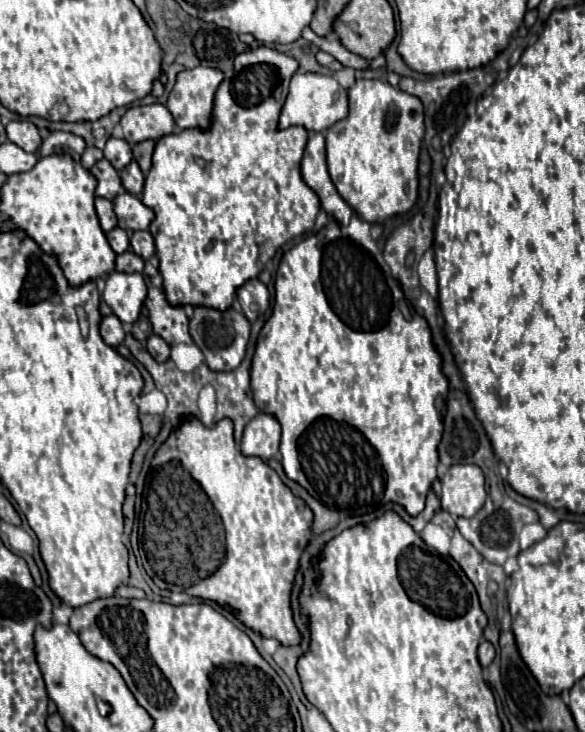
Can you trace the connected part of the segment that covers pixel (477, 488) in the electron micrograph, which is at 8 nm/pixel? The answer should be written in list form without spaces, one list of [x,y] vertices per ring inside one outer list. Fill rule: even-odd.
[[[453,465],[441,479],[441,509],[453,517],[473,517],[485,503],[485,479],[477,465]]]

